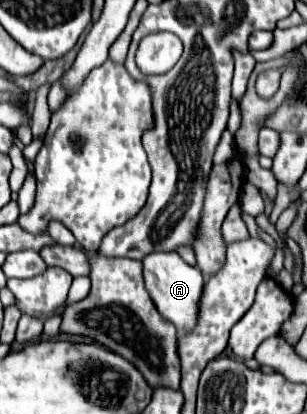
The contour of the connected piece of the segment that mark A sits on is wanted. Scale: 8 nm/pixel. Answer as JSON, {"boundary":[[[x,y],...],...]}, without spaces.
{"boundary":[[[150,253],[142,261],[144,265],[144,281],[148,287],[148,293],[158,307],[160,315],[174,323],[174,327],[186,335],[192,331],[198,323],[198,313],[200,313],[200,299],[204,291],[204,279],[198,267],[188,265],[186,261],[180,259],[178,253]]]}

